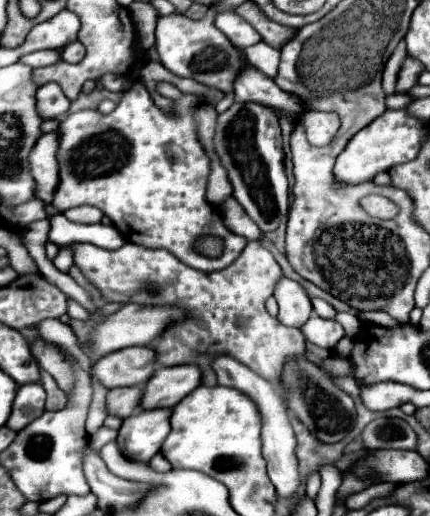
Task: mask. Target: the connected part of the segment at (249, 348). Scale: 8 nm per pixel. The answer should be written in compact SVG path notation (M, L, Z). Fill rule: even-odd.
M126 241L120 249L102 249L92 243L72 243L66 245L74 253L74 265L82 271L82 275L100 291L102 299L106 303L136 303L136 305L148 305L148 307L178 307L186 309L186 319L180 323L172 323L166 327L150 347L156 353L156 363L162 367L174 367L174 365L196 365L202 371L202 385L214 387L216 385L216 375L212 369L212 361L216 355L230 355L232 359L240 361L242 365L250 367L254 373L258 373L262 379L270 381L278 391L284 391L284 367L290 359L304 359L304 335L300 329L284 327L278 319L270 317L264 301L272 295L276 281L282 277L282 271L270 251L262 247L260 241L250 241L242 255L228 265L226 269L220 271L198 271L192 267L186 267L178 257L174 257L168 249L150 249L144 245L136 245ZM152 283L158 285L158 293L150 293L144 287Z

